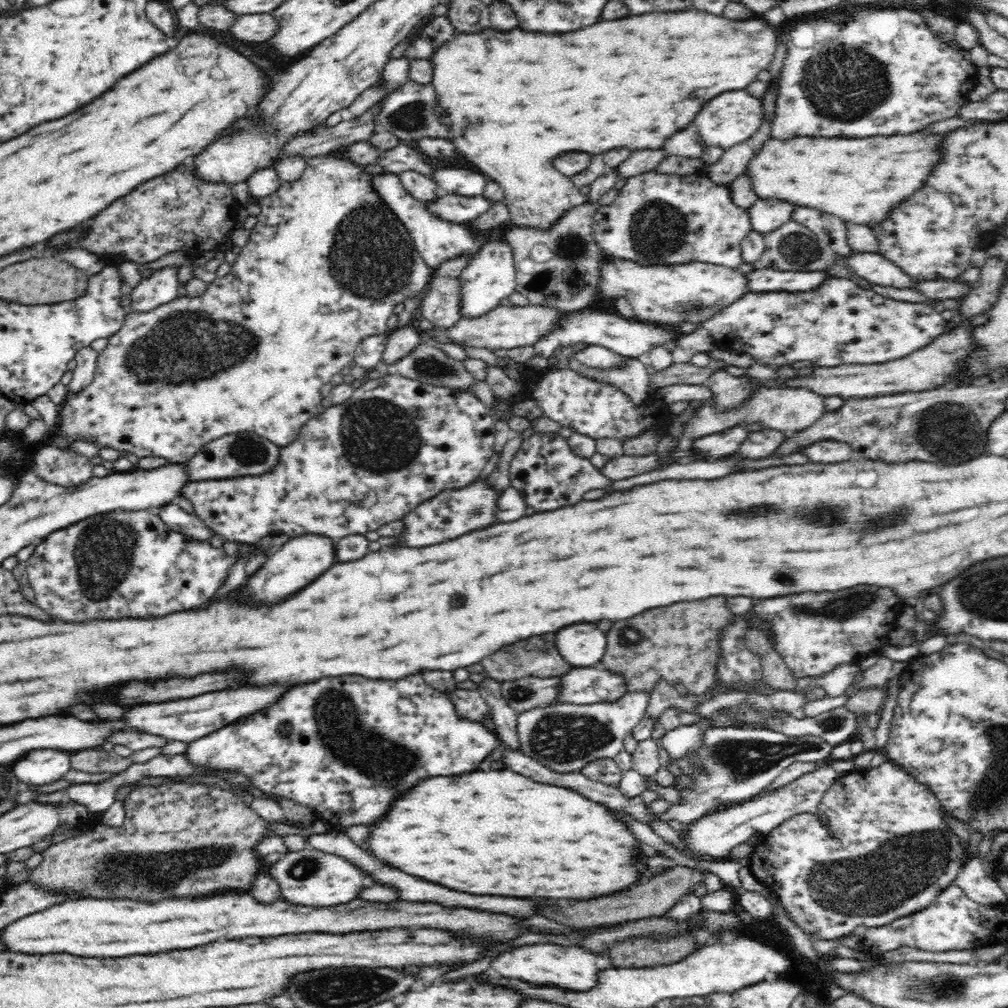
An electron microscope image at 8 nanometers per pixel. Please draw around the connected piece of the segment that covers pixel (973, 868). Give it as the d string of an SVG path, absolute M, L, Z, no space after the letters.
M986 835L982 839L978 846L977 857L965 863L955 880L955 884L966 893L970 900L987 907L1007 904L1006 893L998 887L998 883L992 877L988 877L982 863L991 852L990 846L993 840L991 835Z

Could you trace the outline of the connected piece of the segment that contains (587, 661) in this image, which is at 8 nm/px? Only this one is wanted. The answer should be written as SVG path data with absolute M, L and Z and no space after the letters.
M574 624L556 632L556 648L572 667L597 666L606 651L606 636L594 624Z

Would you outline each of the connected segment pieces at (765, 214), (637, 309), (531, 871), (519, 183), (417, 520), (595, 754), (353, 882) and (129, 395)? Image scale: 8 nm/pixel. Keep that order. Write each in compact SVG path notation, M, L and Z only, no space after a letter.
M758 199L747 208L752 229L762 235L778 230L780 225L784 225L793 219L793 212L796 206L788 204L784 200Z
M606 257L601 264L601 281L596 303L614 302L618 296L628 298L634 309L634 319L650 322L660 326L680 326L682 322L702 324L721 308L732 304L740 296L751 292L748 288L747 275L741 273L738 268L730 268L722 265L708 263L688 263L675 265L638 265L636 261L612 259Z
M492 770L492 772L470 772L462 776L444 776L444 778L432 778L424 780L424 784L416 784L416 788L410 788L404 796L400 796L392 806L390 812L386 812L384 820L378 820L370 828L370 840L368 846L372 854L384 862L390 862L390 866L400 868L402 872L410 876L424 878L428 882L436 882L442 886L448 886L452 890L468 892L468 894L496 894L496 896L514 896L514 898L592 898L602 896L608 892L620 892L626 890L630 884L638 880L638 840L626 830L626 826L616 820L602 804L586 800L574 790L566 790L560 786L548 786L532 782L530 778L524 778L520 774L514 774L510 770Z
M686 10L686 12L650 12L642 16L630 16L624 20L610 20L610 22L598 22L594 26L582 28L578 32L570 34L540 34L540 32L524 32L524 30L512 30L502 34L494 29L485 30L483 33L460 33L446 44L443 44L431 58L434 62L434 78L431 86L438 92L438 108L436 115L444 125L450 127L450 136L456 150L468 158L468 161L476 164L478 172L484 172L492 180L496 180L504 188L506 207L509 212L509 225L519 228L532 228L533 230L552 230L556 221L565 216L571 208L586 203L586 195L580 193L578 186L560 179L559 173L552 166L554 158L564 152L608 152L616 148L628 148L628 150L660 150L666 140L678 132L690 126L700 112L698 106L706 104L714 96L728 92L728 90L744 90L748 84L752 84L762 70L768 70L770 62L774 60L778 44L778 32L768 26L764 20L728 20L724 16L712 16L708 12L700 10Z
M478 478L464 488L442 491L420 503L416 510L412 510L404 518L404 532L400 534L398 546L424 548L424 546L440 544L444 540L458 538L458 536L472 532L472 530L478 530L478 528L488 528L498 522L496 520L498 498L500 498L500 492L490 488L487 478Z
M625 693L614 703L552 704L518 714L516 733L520 752L554 772L578 773L585 764L598 759L613 759L625 750L625 738L643 720L650 695Z
M306 847L301 852L288 851L282 858L272 865L268 870L268 875L278 882L280 894L284 900L290 904L300 904L300 906L338 906L346 904L348 900L354 900L360 892L360 888L374 884L368 876L354 866L346 864L340 856L326 854L320 849Z
M336 148L328 154L311 157L299 180L282 181L278 190L259 200L261 212L257 216L258 223L250 230L250 242L237 250L238 256L231 271L224 277L216 277L201 296L178 297L150 312L128 310L122 328L109 338L108 346L98 353L93 382L80 392L68 393L66 402L59 410L56 430L52 431L52 434L56 434L48 438L48 444L60 450L68 450L72 442L80 440L96 444L99 450L114 448L120 453L136 454L140 458L160 457L172 463L184 464L198 454L202 446L227 434L255 432L280 448L296 440L304 424L319 414L316 410L323 399L320 388L330 383L335 374L352 364L356 347L362 339L389 333L386 322L392 316L394 307L400 302L403 303L406 298L414 298L418 292L424 290L433 276L432 268L419 255L404 224L373 187L374 175L344 157L343 152L347 148Z

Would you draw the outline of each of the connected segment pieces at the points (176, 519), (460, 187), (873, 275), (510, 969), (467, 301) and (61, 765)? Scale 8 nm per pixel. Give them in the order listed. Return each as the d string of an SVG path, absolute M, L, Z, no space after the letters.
M176 504L162 506L158 514L160 514L160 520L164 521L168 528L187 534L196 540L208 541L208 538L214 534L214 531L200 520L195 512L189 514Z
M440 168L434 172L433 180L440 186L441 194L460 194L462 196L482 195L486 178L478 172L462 168Z
M854 253L846 258L851 270L869 280L872 285L917 290L922 280L908 276L891 260L878 253Z
M534 944L534 946L522 946L522 948L512 948L498 958L494 958L492 968L504 976L504 978L516 978L524 980L534 986L556 986L564 990L574 990L574 992L586 992L592 990L597 985L599 972L596 967L598 955L594 952L586 952L582 948L564 948L564 946L554 946L554 944Z
M504 242L486 243L462 270L460 283L460 318L473 319L484 316L500 306L504 298L509 298L516 290L516 269L514 268L512 247Z
M36 750L14 764L16 776L26 784L50 784L70 770L70 754L60 750Z

